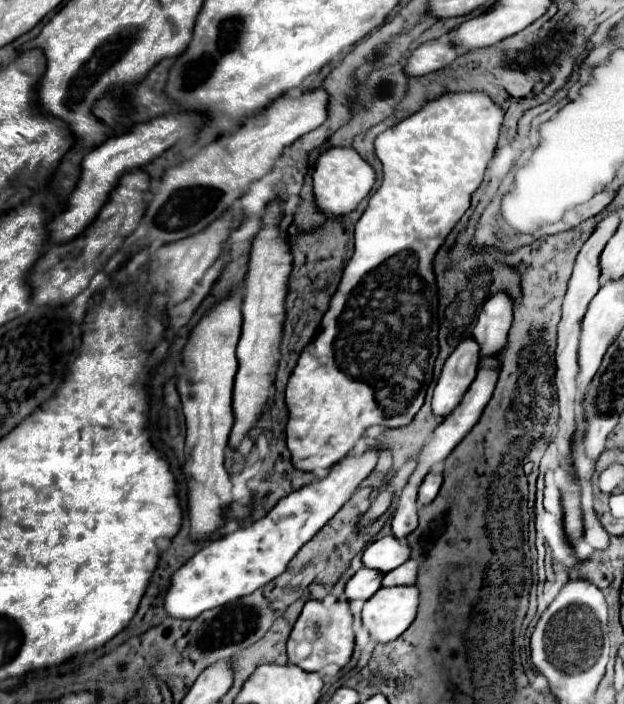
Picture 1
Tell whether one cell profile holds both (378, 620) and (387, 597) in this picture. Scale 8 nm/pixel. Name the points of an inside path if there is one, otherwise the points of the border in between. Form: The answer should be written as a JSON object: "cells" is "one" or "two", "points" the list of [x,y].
{"cells":"one","points":[[388,609]]}

